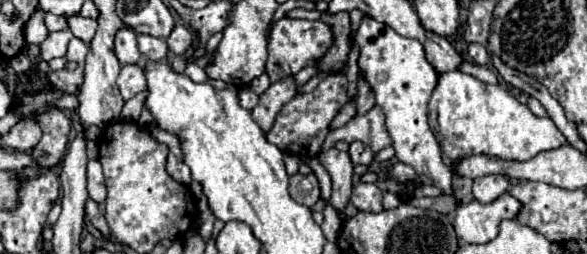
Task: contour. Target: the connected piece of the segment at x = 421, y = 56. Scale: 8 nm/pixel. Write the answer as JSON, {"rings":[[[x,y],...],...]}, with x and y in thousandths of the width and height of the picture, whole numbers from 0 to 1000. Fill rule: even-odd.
{"rings":[[[618,71],[601,165],[612,181],[612,276],[639,362],[639,394],[659,457],[659,512],[670,551],[676,622],[717,685],[717,717],[748,732],[758,764],[768,764],[768,669],[751,630],[751,583],[727,488],[727,402],[744,323],[738,323],[741,268],[727,244],[721,173],[707,150],[690,150],[670,110],[635,79]]]}

